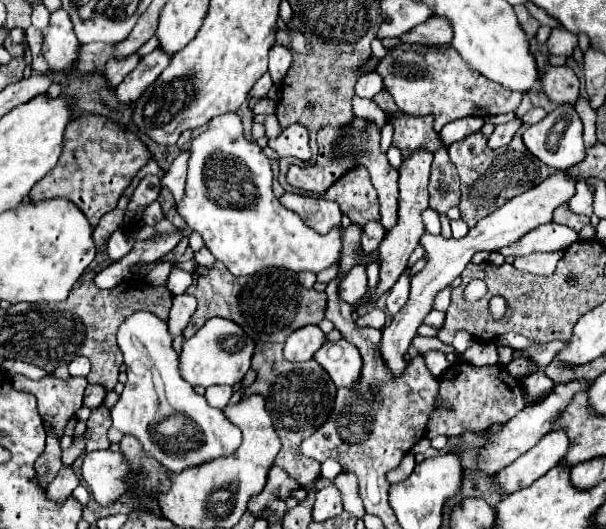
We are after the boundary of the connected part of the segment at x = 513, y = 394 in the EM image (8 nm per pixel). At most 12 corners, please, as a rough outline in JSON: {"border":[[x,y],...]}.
{"border":[[455,362],[425,434],[485,434],[535,402],[501,364]]}

